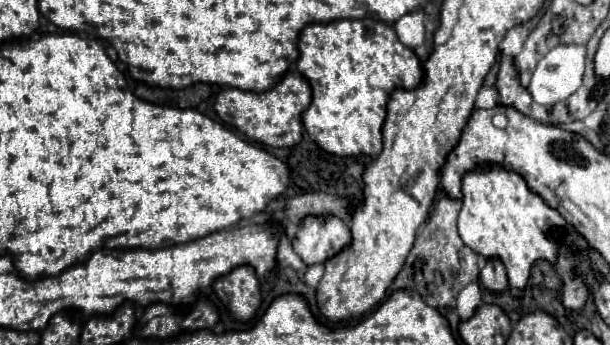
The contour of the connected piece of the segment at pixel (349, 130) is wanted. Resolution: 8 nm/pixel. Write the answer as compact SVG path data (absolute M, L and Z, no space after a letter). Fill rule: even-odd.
M339 19L331 23L311 23L299 35L297 67L313 89L313 101L303 111L303 127L309 137L327 153L339 157L381 153L383 123L387 117L387 101L395 89L415 89L423 83L425 71L415 51L405 47L395 29L375 19Z

